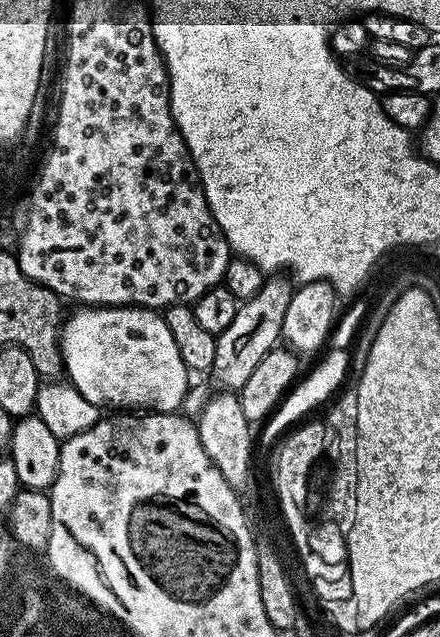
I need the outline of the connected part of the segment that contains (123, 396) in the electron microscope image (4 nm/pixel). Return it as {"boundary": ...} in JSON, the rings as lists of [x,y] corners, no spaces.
{"boundary":[[[79,306],[65,316],[60,336],[62,366],[65,378],[87,401],[99,409],[137,409],[142,413],[169,415],[182,406],[192,386],[180,349],[168,329],[165,318],[149,307],[88,307]]]}

